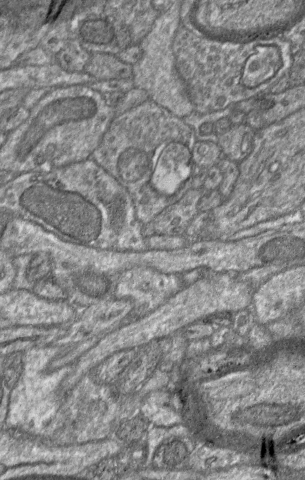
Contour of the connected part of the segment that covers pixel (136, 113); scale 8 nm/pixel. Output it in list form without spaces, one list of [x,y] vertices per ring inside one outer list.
[[[149,99],[122,114],[117,114],[103,135],[100,145],[91,154],[93,160],[127,189],[133,199],[137,219],[143,225],[152,222],[166,207],[180,200],[191,187],[192,176],[173,195],[160,194],[151,185],[152,168],[158,150],[168,142],[181,142],[189,148],[194,148],[197,139],[193,129],[183,118],[175,116]]]

